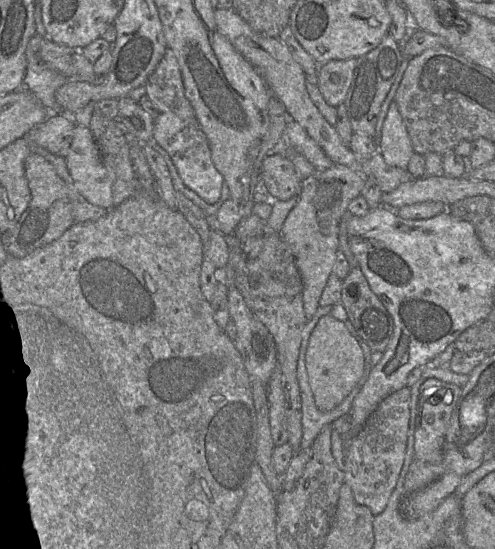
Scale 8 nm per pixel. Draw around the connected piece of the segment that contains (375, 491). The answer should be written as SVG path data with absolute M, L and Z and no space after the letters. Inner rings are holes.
M404 387L384 398L368 417L359 433L345 447L344 482L347 483L358 504L370 509L372 514L380 514L396 486L404 463L410 419L411 388Z

